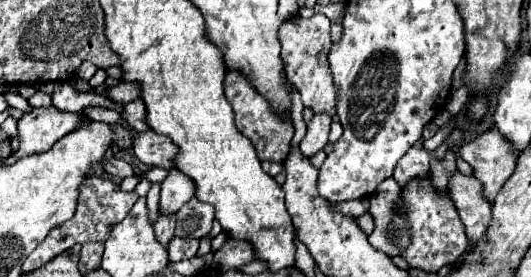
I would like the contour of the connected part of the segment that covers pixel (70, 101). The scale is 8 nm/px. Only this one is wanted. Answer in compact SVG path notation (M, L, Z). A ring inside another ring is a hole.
M56 83L56 91L52 93L52 105L64 111L74 111L74 113L80 113L82 107L88 106L106 107L122 113L124 107L123 104L114 103L96 93L78 93L70 87L70 83Z

